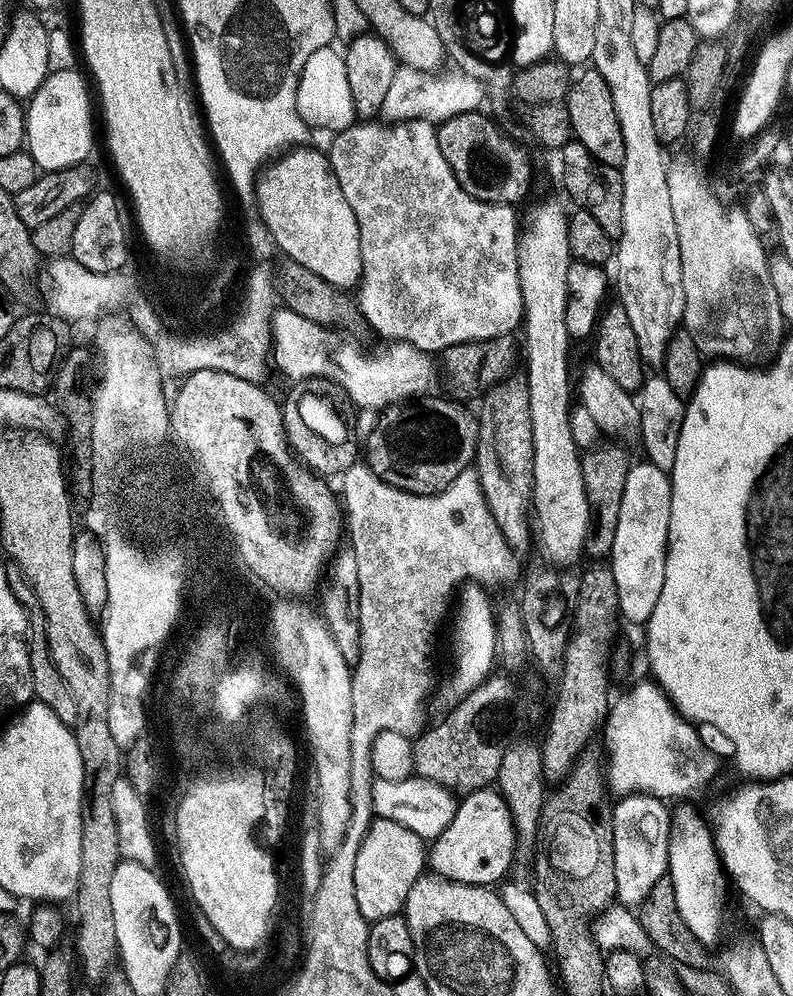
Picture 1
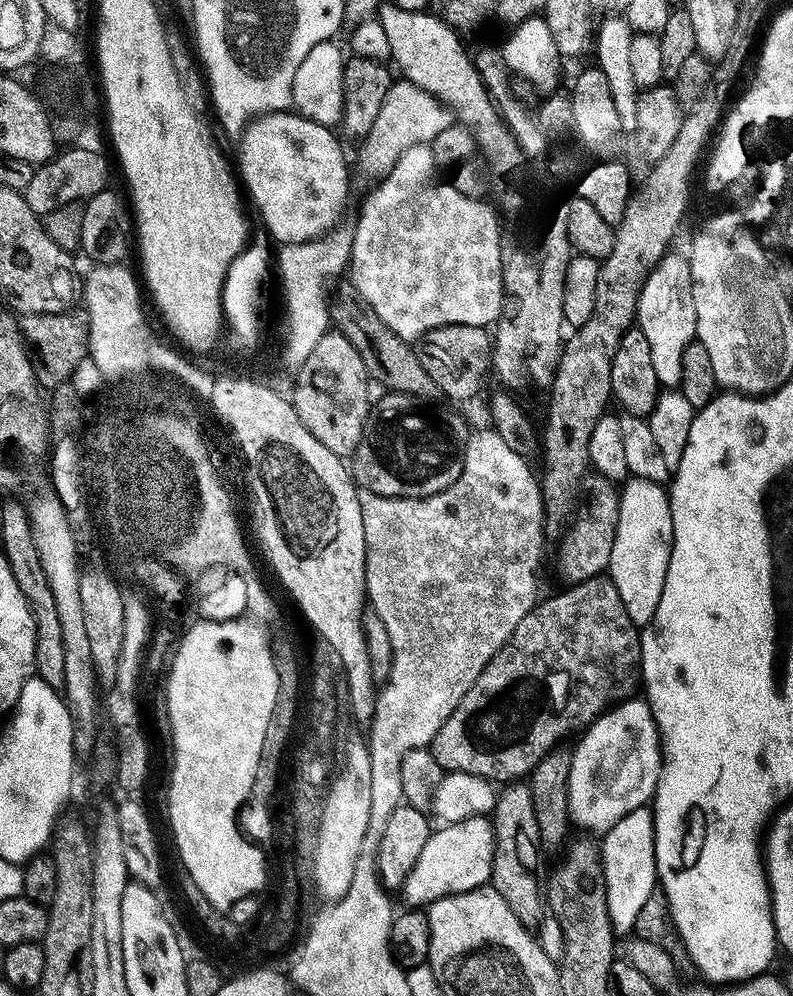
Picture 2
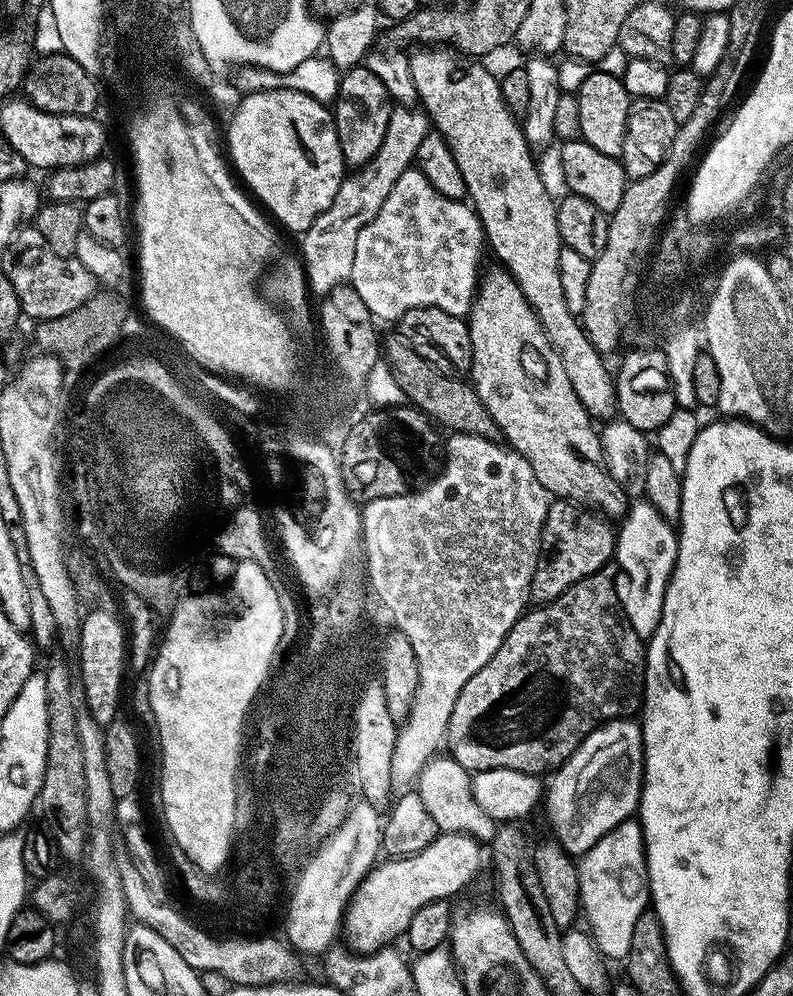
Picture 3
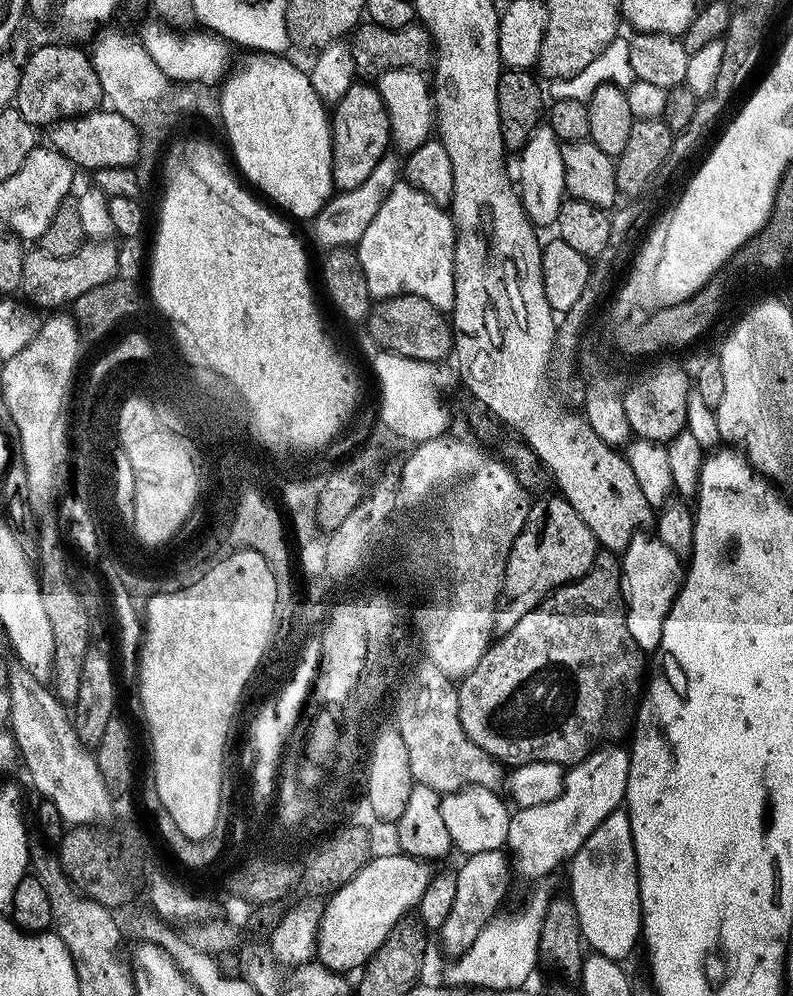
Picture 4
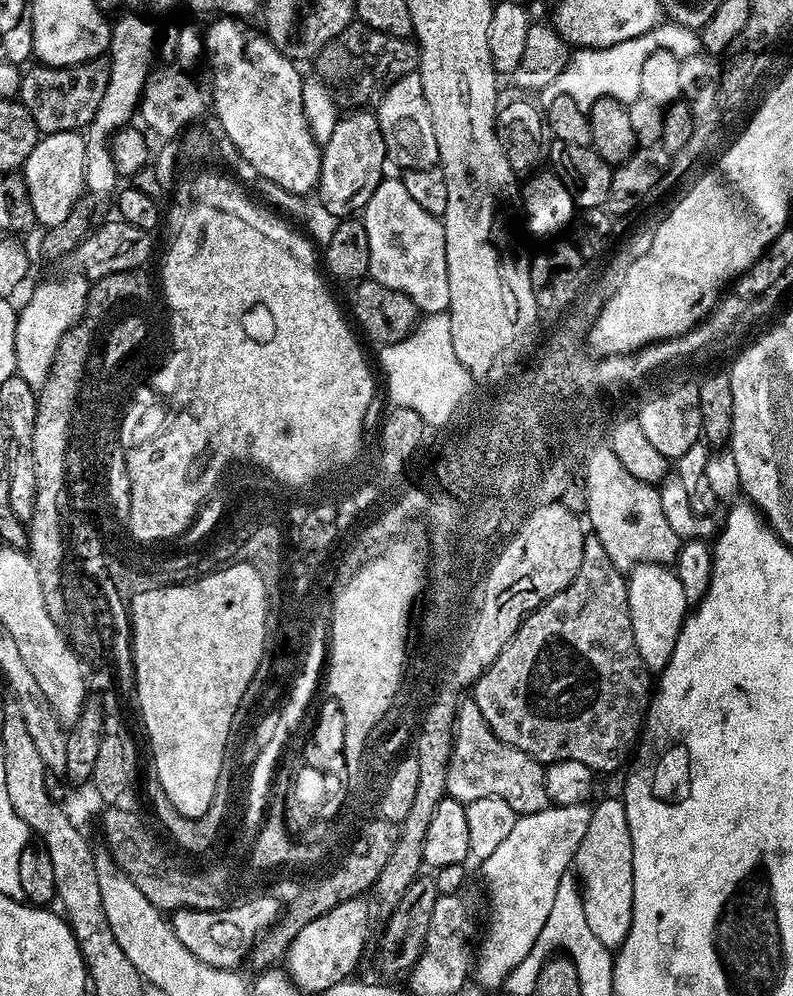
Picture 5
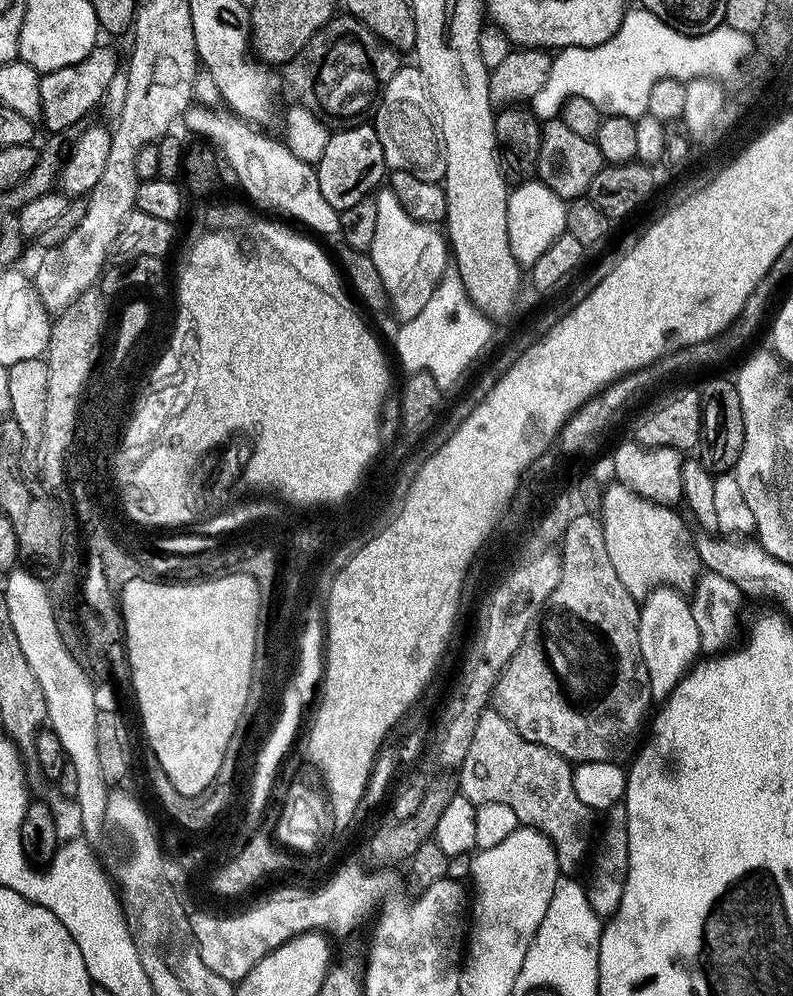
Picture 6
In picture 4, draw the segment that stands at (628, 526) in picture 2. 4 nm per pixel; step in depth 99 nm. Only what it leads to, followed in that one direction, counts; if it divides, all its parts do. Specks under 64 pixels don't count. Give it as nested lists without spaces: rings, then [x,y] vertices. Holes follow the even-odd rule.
[[[633,535],[627,541],[628,548],[622,555],[622,588],[626,593],[626,611],[630,638],[638,642],[645,654],[652,654],[659,649],[663,638],[663,626],[676,600],[676,593],[682,587],[682,561],[655,535]]]

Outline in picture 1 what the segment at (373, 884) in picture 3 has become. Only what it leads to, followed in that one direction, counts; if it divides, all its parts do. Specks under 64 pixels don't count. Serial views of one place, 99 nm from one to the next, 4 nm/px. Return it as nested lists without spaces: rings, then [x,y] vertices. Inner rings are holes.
[[[489,786],[467,793],[457,803],[450,826],[431,841],[426,860],[435,875],[456,883],[496,886],[511,870],[516,852],[517,837],[510,810],[497,789]]]

